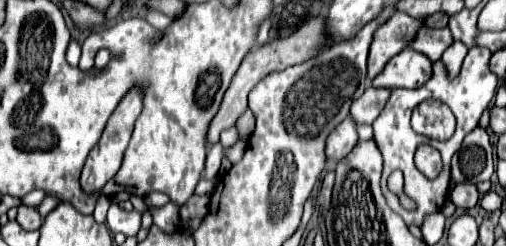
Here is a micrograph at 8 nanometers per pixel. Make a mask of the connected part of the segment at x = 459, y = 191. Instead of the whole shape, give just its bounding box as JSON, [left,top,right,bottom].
[451,183,479,209]

